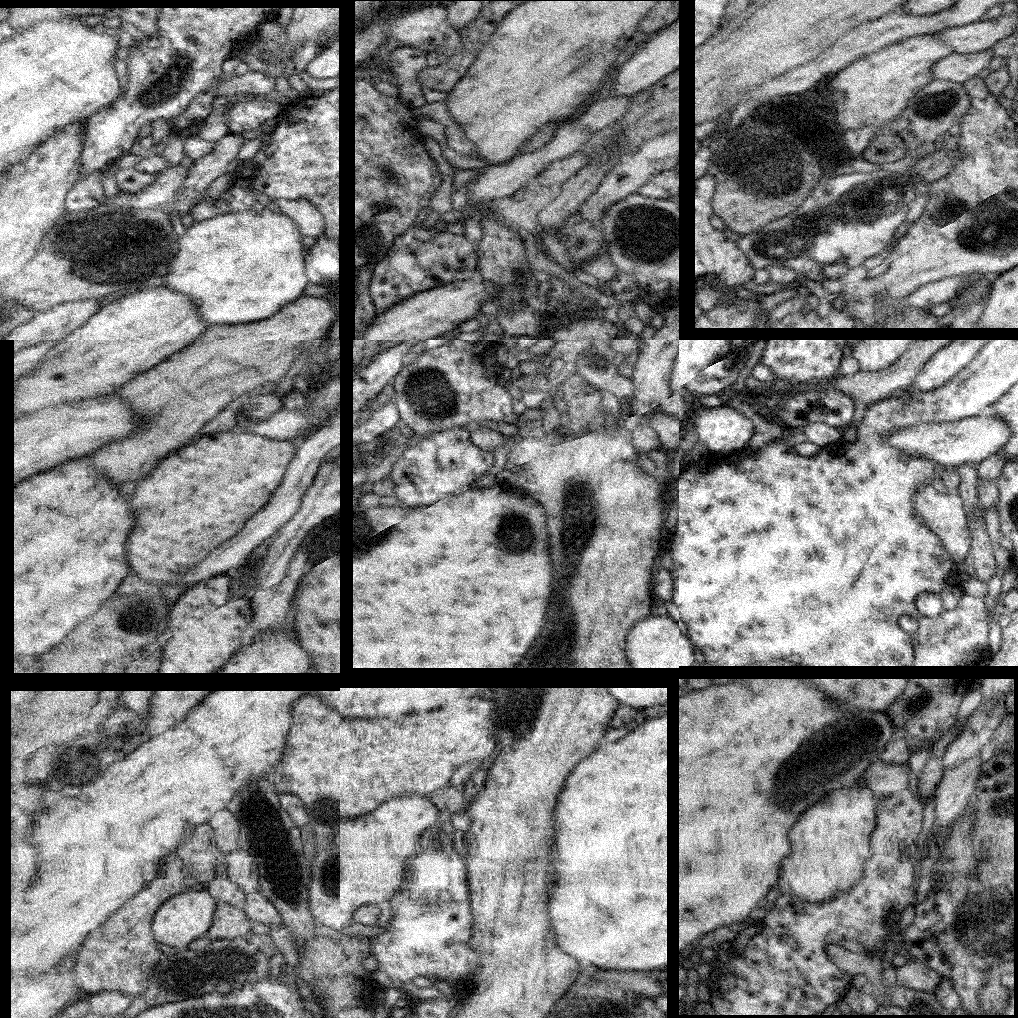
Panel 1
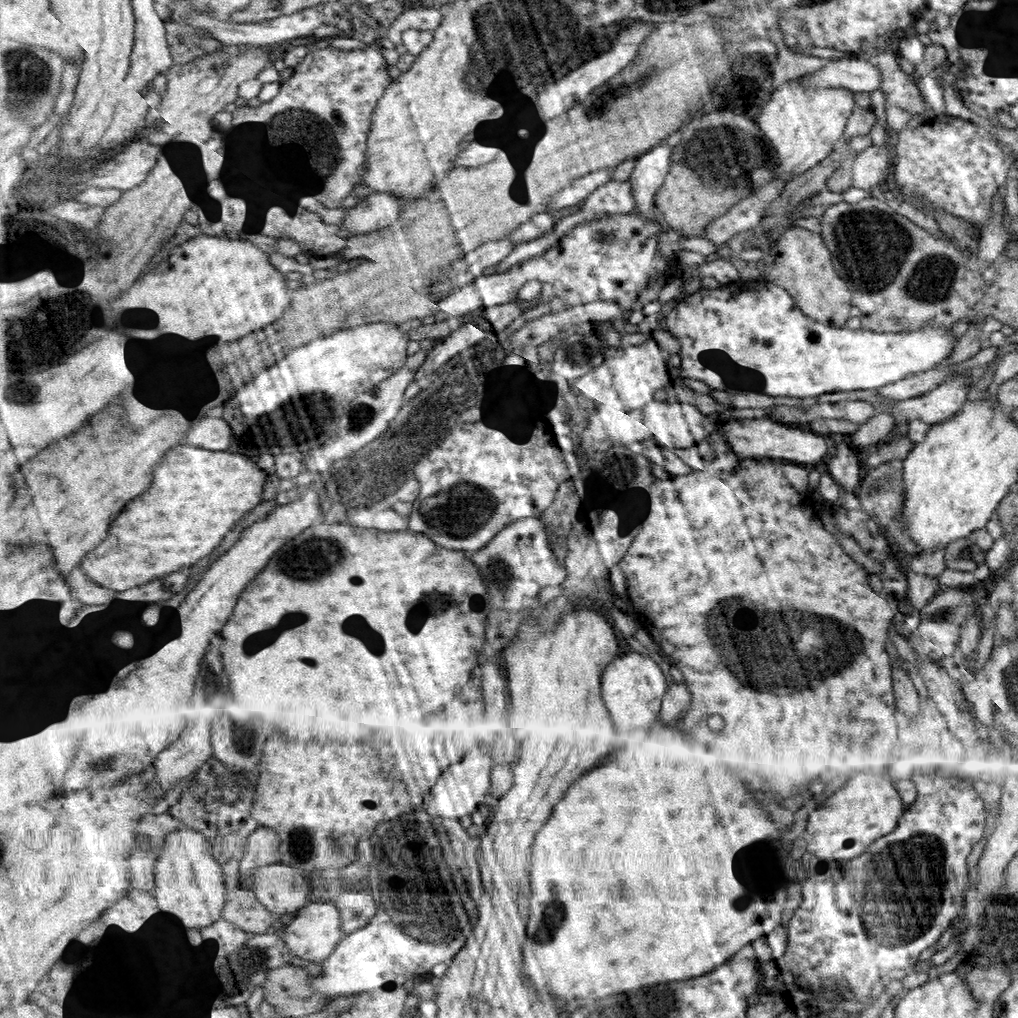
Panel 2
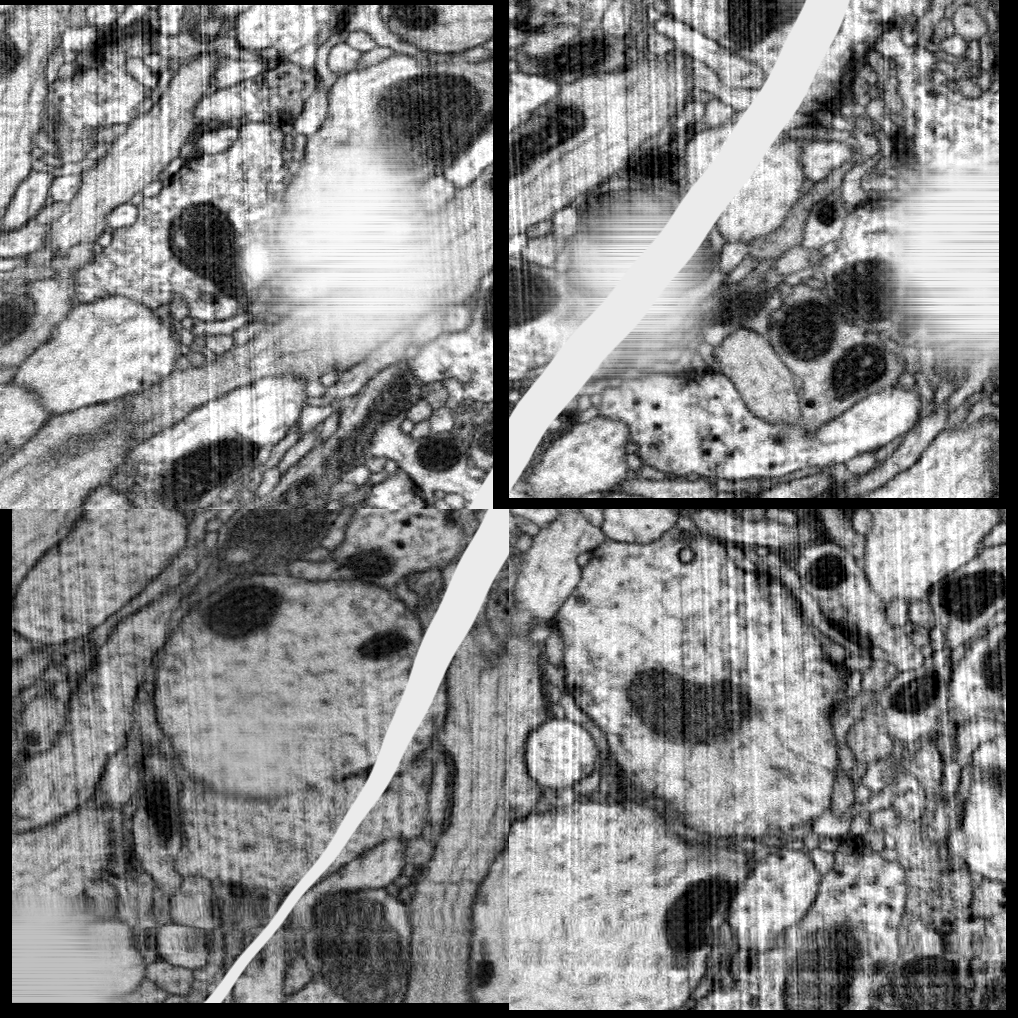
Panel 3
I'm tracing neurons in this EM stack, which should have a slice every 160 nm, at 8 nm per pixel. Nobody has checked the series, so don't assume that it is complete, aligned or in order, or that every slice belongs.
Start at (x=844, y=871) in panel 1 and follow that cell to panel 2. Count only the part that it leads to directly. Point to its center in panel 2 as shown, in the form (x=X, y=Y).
(x=844, y=826)

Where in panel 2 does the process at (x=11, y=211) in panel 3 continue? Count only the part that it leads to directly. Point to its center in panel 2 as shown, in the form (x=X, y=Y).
(x=153, y=53)

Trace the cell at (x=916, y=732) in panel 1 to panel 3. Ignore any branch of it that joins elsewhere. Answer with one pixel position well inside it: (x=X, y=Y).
(x=868, y=740)

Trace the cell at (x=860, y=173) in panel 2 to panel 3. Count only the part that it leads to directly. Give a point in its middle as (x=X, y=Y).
(x=827, y=216)

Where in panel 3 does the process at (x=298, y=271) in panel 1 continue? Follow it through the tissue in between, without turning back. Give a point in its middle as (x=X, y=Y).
(x=110, y=348)

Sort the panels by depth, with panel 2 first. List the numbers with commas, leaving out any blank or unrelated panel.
2, 3, 1

